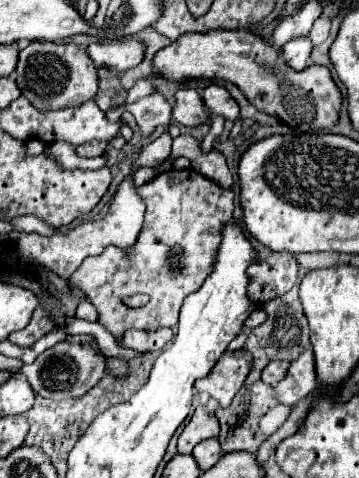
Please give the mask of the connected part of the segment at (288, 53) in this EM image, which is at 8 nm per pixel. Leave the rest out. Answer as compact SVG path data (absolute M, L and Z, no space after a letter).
M296 38L296 40L290 40L284 48L282 48L282 58L284 62L300 72L308 66L308 60L310 60L310 52L312 52L312 44L308 38Z

